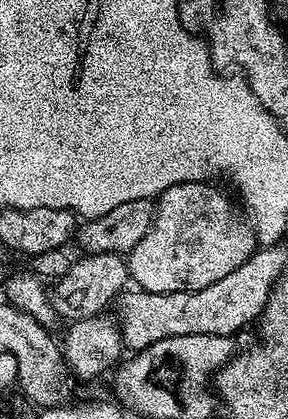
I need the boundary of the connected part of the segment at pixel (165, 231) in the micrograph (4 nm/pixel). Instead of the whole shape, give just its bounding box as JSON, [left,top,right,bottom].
[127,180,259,292]

